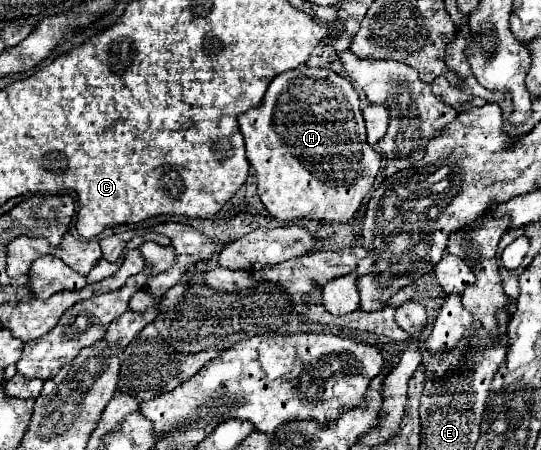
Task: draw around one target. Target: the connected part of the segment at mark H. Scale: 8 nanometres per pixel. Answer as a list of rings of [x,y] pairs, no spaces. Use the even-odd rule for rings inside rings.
[[[302,66],[302,68],[296,68],[296,70],[284,72],[282,76],[276,76],[272,80],[270,88],[266,90],[266,96],[264,96],[262,104],[258,108],[250,108],[248,112],[244,112],[242,118],[238,118],[238,124],[240,124],[240,130],[244,134],[244,142],[246,142],[246,158],[248,158],[250,166],[254,168],[254,174],[258,178],[258,196],[260,196],[264,208],[268,210],[268,214],[278,218],[278,220],[284,220],[284,222],[290,222],[290,220],[296,220],[296,218],[320,220],[324,224],[344,224],[344,222],[348,222],[356,214],[356,210],[360,208],[364,196],[372,190],[374,180],[378,176],[378,170],[382,166],[382,156],[366,142],[366,128],[364,128],[362,112],[360,112],[358,92],[352,88],[352,84],[344,76],[340,76],[332,70],[326,70],[326,68]]]

